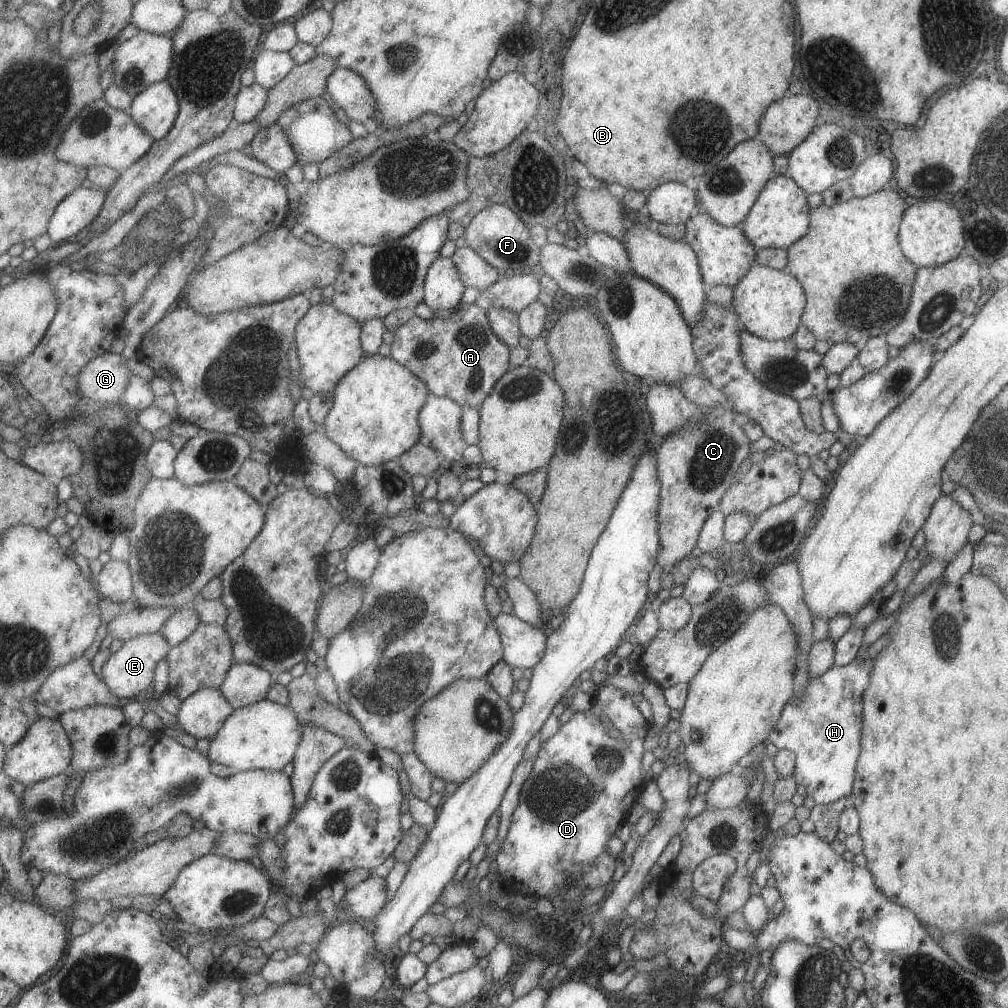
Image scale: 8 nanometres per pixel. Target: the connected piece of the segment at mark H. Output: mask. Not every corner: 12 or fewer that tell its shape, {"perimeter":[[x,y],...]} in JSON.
{"perimeter":[[866,648],[811,678],[767,741],[815,805],[852,793]]}

